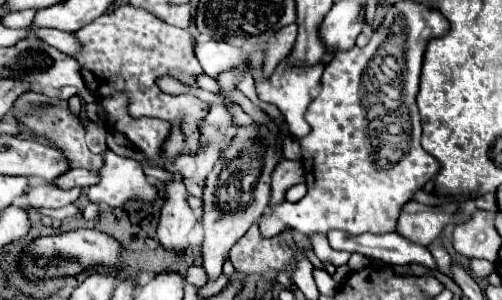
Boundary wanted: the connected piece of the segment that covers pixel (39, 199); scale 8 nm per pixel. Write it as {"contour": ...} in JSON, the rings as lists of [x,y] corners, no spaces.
{"contour":[[[41,183],[33,189],[27,189],[29,205],[39,207],[65,207],[75,203],[83,195],[83,189],[57,189],[53,183]]]}

